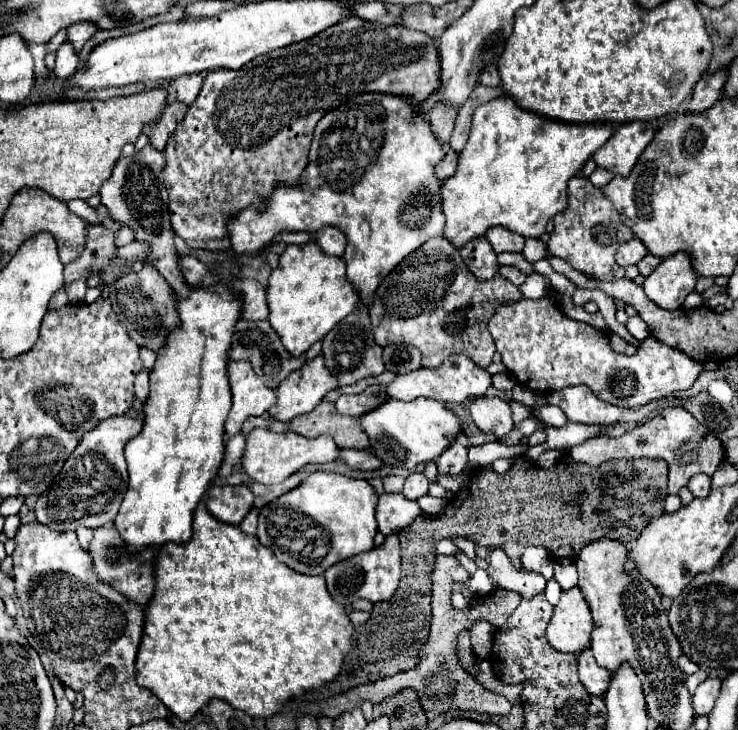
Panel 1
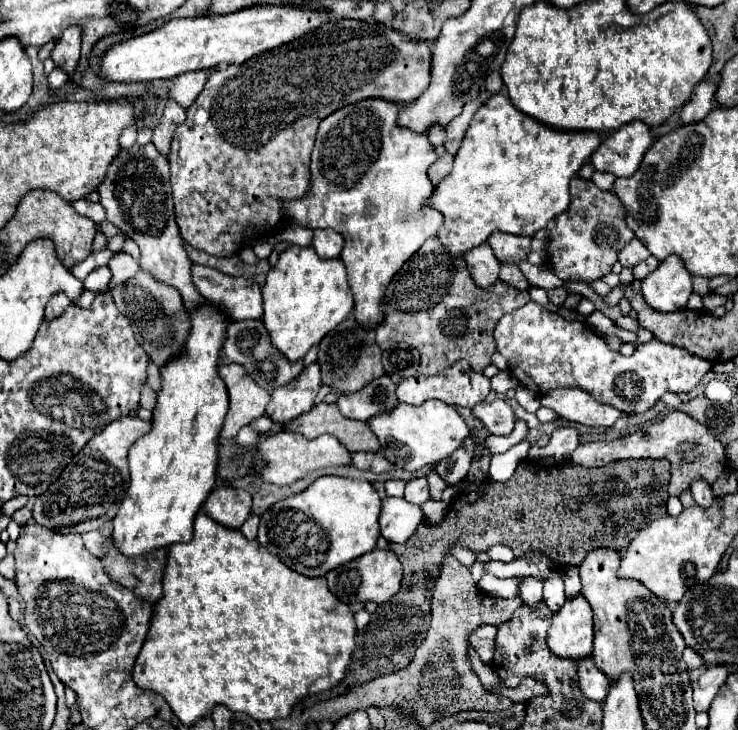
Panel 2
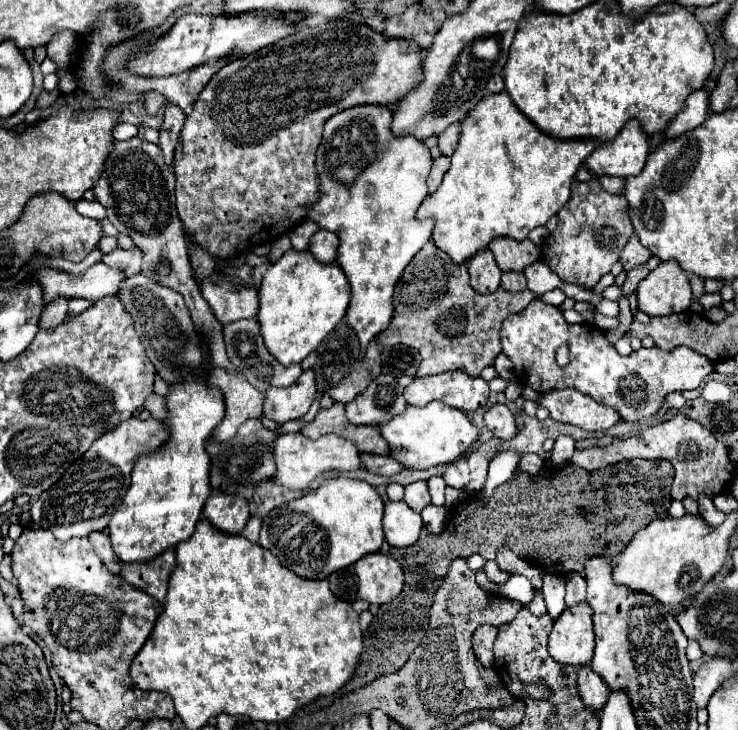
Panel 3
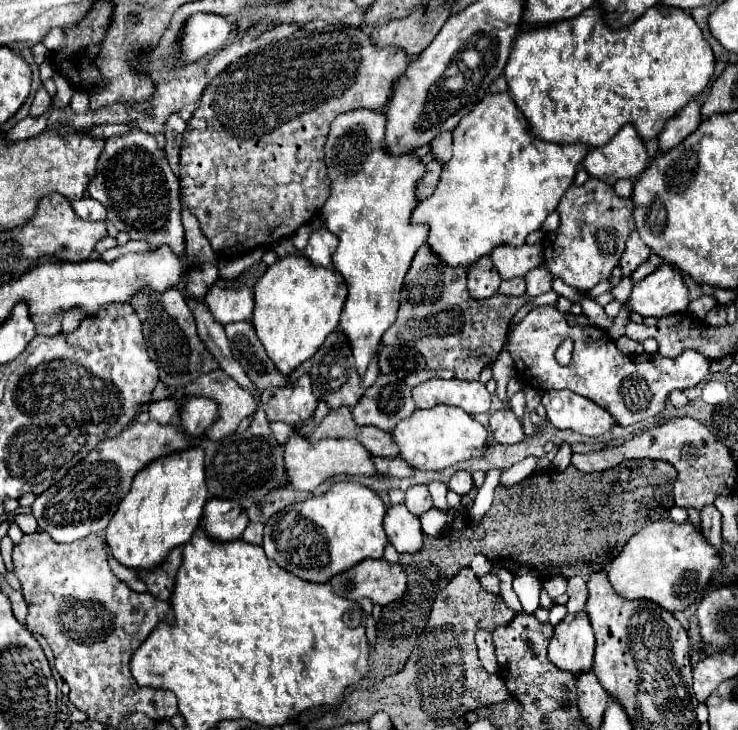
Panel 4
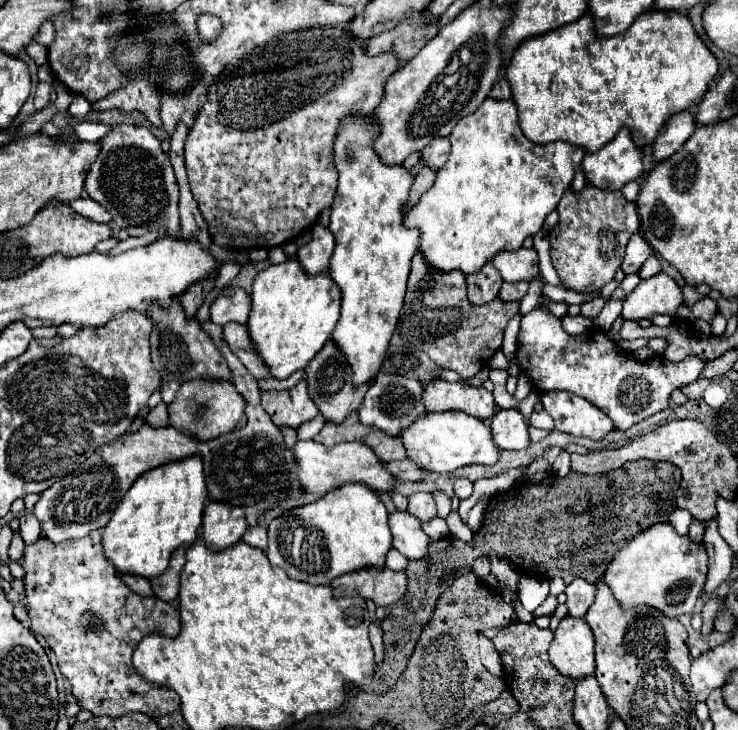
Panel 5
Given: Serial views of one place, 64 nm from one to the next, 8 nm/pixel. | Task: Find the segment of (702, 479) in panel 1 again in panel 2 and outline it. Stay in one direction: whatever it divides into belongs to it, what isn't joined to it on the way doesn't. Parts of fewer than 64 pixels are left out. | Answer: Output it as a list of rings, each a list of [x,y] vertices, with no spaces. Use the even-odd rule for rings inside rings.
[[[696,478],[696,480],[692,482],[690,490],[692,490],[692,496],[694,496],[696,504],[700,504],[700,506],[704,506],[704,508],[708,508],[708,506],[712,504],[714,494],[712,494],[712,490],[710,490],[708,482],[704,482],[702,478]]]

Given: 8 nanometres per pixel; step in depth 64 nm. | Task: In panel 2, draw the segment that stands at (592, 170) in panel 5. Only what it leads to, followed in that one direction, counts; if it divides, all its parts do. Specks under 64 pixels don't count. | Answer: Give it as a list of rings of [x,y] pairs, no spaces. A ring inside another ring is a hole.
[[[640,120],[624,124],[620,130],[608,134],[590,162],[600,172],[612,172],[614,176],[632,176],[642,162],[644,152],[652,144],[650,126]]]

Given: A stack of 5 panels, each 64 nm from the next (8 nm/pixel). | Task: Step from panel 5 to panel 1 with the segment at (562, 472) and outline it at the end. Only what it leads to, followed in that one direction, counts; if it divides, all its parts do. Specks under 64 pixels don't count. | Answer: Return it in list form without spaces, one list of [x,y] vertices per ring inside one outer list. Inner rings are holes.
[[[568,422],[562,428],[552,428],[548,426],[546,432],[546,442],[540,446],[532,446],[528,450],[528,456],[532,460],[536,460],[544,450],[570,450],[570,446],[584,442],[588,438],[594,438],[602,432],[604,426],[588,426],[588,424],[576,424],[576,422]]]

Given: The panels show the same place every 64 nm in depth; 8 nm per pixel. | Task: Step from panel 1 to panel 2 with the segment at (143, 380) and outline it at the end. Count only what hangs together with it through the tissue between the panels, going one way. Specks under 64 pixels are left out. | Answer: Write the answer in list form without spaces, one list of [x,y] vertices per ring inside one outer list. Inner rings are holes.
[[[144,382],[144,386],[140,386],[140,406],[152,410],[156,404],[156,394],[154,390],[148,386],[148,382]]]

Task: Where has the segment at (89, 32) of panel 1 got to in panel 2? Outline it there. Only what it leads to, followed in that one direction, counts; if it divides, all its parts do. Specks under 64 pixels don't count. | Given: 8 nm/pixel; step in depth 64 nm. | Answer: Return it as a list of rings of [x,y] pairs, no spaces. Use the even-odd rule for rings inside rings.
[[[70,26],[68,30],[62,32],[52,52],[52,60],[72,74],[80,58],[80,46],[82,46],[82,30],[78,26]]]

